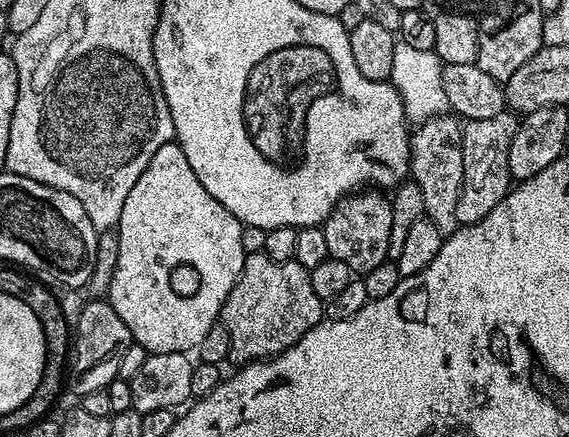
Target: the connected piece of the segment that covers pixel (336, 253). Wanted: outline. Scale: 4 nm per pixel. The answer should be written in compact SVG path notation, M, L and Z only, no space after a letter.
M361 190L344 196L323 225L330 257L344 262L355 274L370 272L375 266L386 263L387 246L391 242L392 209L392 199L381 190Z

